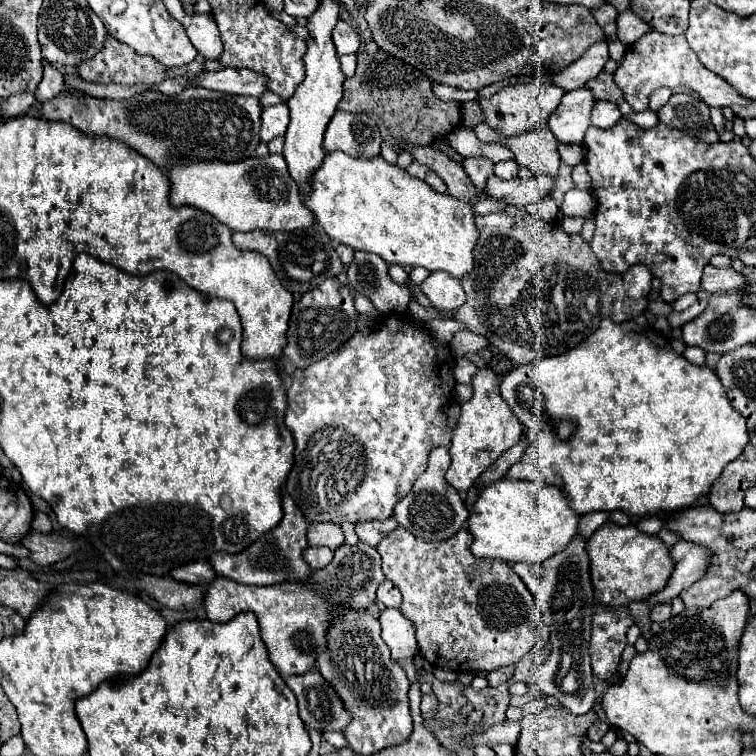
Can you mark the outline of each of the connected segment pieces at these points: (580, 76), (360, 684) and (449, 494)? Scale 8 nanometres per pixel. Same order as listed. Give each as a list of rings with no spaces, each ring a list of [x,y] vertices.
[[[606,40],[592,44],[576,62],[566,66],[562,72],[552,76],[552,82],[558,84],[564,90],[576,90],[582,88],[590,78],[596,78],[598,72],[602,72],[606,60],[608,60],[608,44]]]
[[[366,608],[334,610],[330,628],[326,630],[326,642],[328,648],[316,658],[316,670],[324,676],[324,680],[332,684],[334,692],[344,702],[344,708],[350,712],[352,720],[342,732],[348,746],[354,752],[378,752],[388,746],[398,746],[400,740],[408,740],[412,734],[412,716],[410,716],[410,700],[408,700],[410,682],[402,666],[390,658],[390,648],[380,638],[378,618],[374,618]]]
[[[434,448],[430,452],[430,462],[424,474],[418,476],[418,480],[414,482],[414,488],[410,490],[410,494],[406,494],[394,508],[394,520],[410,530],[414,536],[422,538],[422,540],[446,540],[452,534],[456,534],[456,530],[462,528],[462,524],[468,520],[468,510],[464,506],[464,502],[460,500],[458,492],[454,486],[450,486],[444,478],[446,470],[450,466],[450,454],[448,448]]]

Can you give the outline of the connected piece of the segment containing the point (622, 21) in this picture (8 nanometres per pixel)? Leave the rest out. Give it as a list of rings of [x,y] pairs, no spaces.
[[[626,10],[618,16],[618,38],[622,44],[632,44],[642,38],[646,32],[652,32],[650,24],[642,22],[640,16],[634,16],[632,10]]]

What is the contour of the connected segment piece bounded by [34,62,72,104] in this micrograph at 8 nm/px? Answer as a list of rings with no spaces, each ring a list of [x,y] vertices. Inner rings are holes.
[[[46,62],[46,64],[44,64],[44,78],[42,78],[42,82],[38,84],[38,88],[36,88],[36,92],[34,92],[36,100],[44,104],[44,102],[48,102],[48,100],[60,96],[62,92],[70,92],[70,90],[72,90],[72,86],[66,84],[64,74],[58,72],[52,64]]]

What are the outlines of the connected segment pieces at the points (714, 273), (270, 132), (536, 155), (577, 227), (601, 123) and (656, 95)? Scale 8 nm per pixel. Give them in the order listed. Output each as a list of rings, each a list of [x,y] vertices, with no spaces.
[[[708,264],[702,274],[702,290],[712,292],[712,294],[722,294],[728,290],[742,290],[742,282],[746,282],[746,278],[734,268],[716,268]]]
[[[274,104],[262,108],[262,128],[260,128],[260,140],[270,142],[276,136],[284,136],[288,128],[288,106],[286,104]]]
[[[548,126],[518,134],[504,142],[514,152],[514,160],[520,166],[526,166],[536,176],[558,178],[560,168],[560,154],[558,154],[558,140],[550,132]]]
[[[560,214],[560,226],[566,230],[566,234],[578,234],[584,226],[584,218],[570,218],[570,216],[564,216]]]
[[[596,102],[594,110],[592,110],[592,124],[598,128],[610,128],[614,126],[618,120],[622,118],[618,106],[614,102]]]
[[[658,88],[650,94],[650,108],[656,112],[660,106],[664,106],[670,98],[670,90],[668,88]]]

